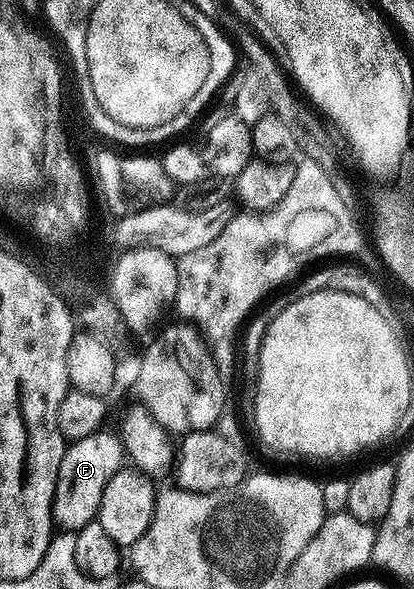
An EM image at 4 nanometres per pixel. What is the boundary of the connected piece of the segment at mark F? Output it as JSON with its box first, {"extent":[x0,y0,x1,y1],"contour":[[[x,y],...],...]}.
{"extent":[52,432,125,532],"contour":[[[97,432],[77,442],[67,443],[62,464],[58,468],[58,484],[54,488],[52,521],[61,531],[75,532],[86,524],[97,521],[102,492],[114,476],[125,465],[124,443],[115,433]]]}

